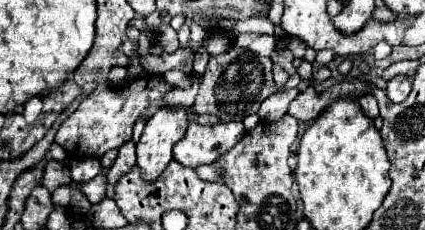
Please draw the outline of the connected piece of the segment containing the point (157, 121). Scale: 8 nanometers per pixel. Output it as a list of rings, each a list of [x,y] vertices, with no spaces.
[[[163,106],[147,120],[137,142],[137,164],[149,182],[155,180],[173,160],[171,150],[185,136],[187,126],[189,120],[183,106]]]

